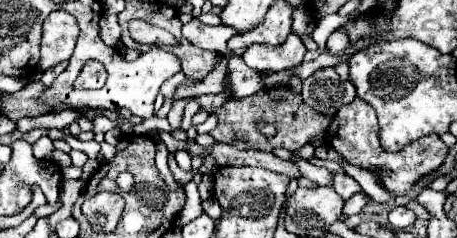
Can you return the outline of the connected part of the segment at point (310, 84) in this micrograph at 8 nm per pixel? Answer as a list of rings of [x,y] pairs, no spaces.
[[[320,68],[304,80],[302,98],[312,110],[334,118],[340,106],[346,106],[356,98],[356,88],[352,82],[342,80],[334,68]]]

